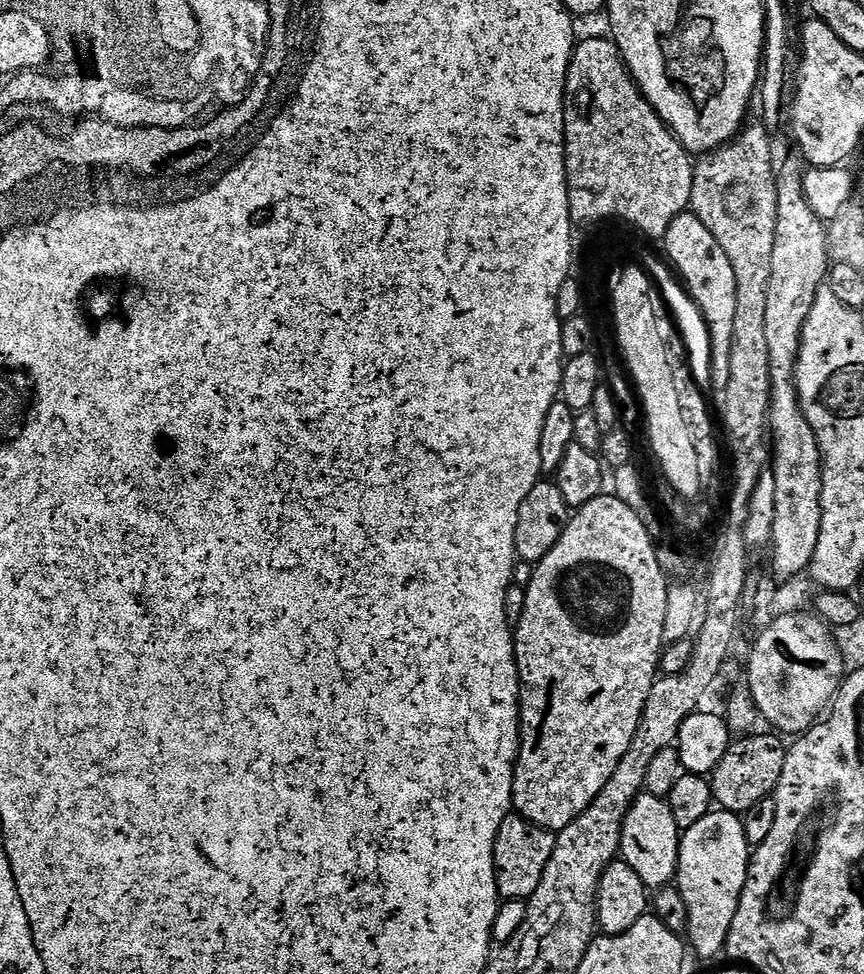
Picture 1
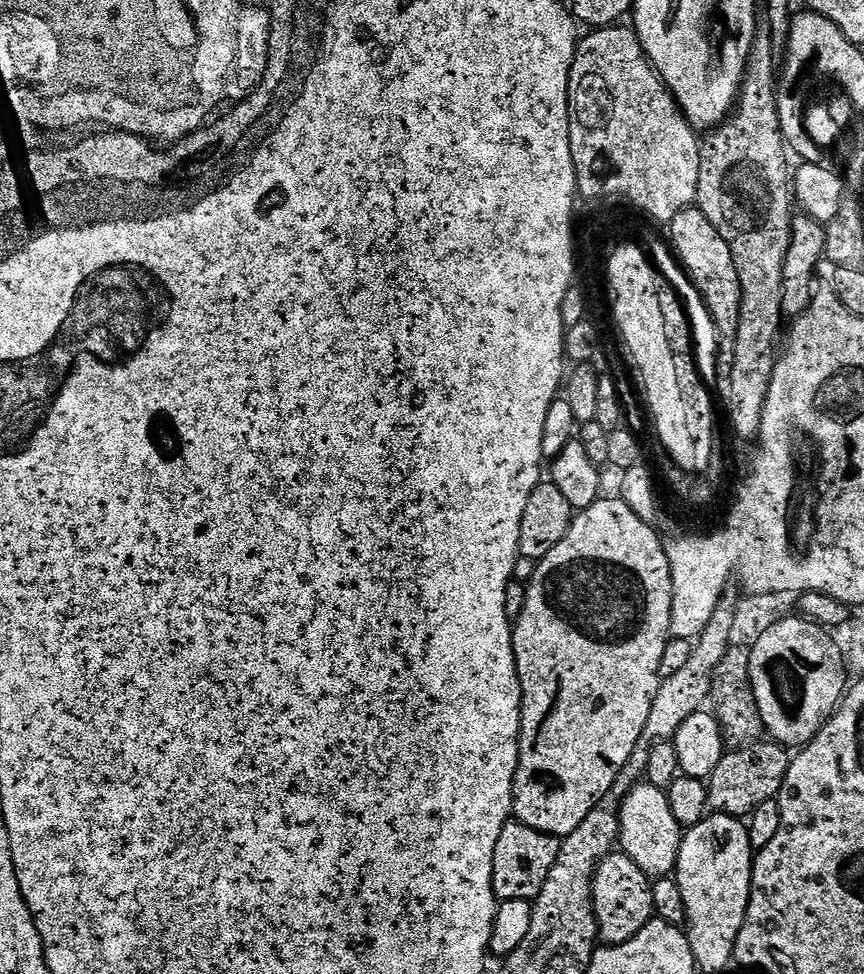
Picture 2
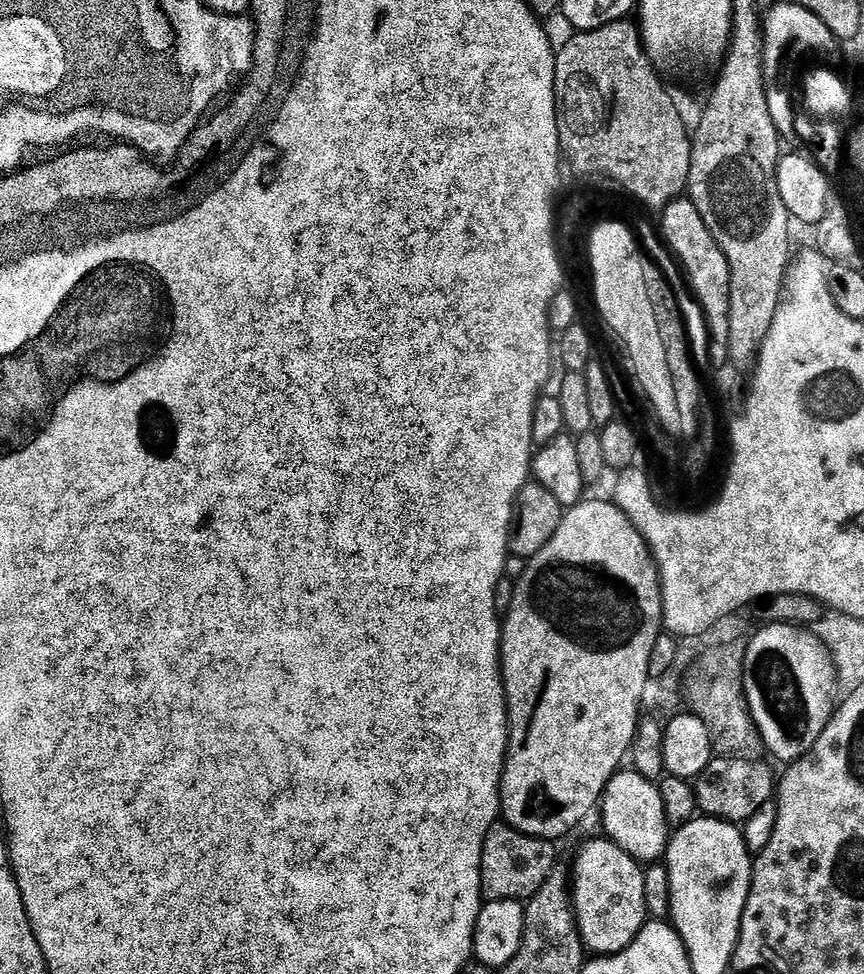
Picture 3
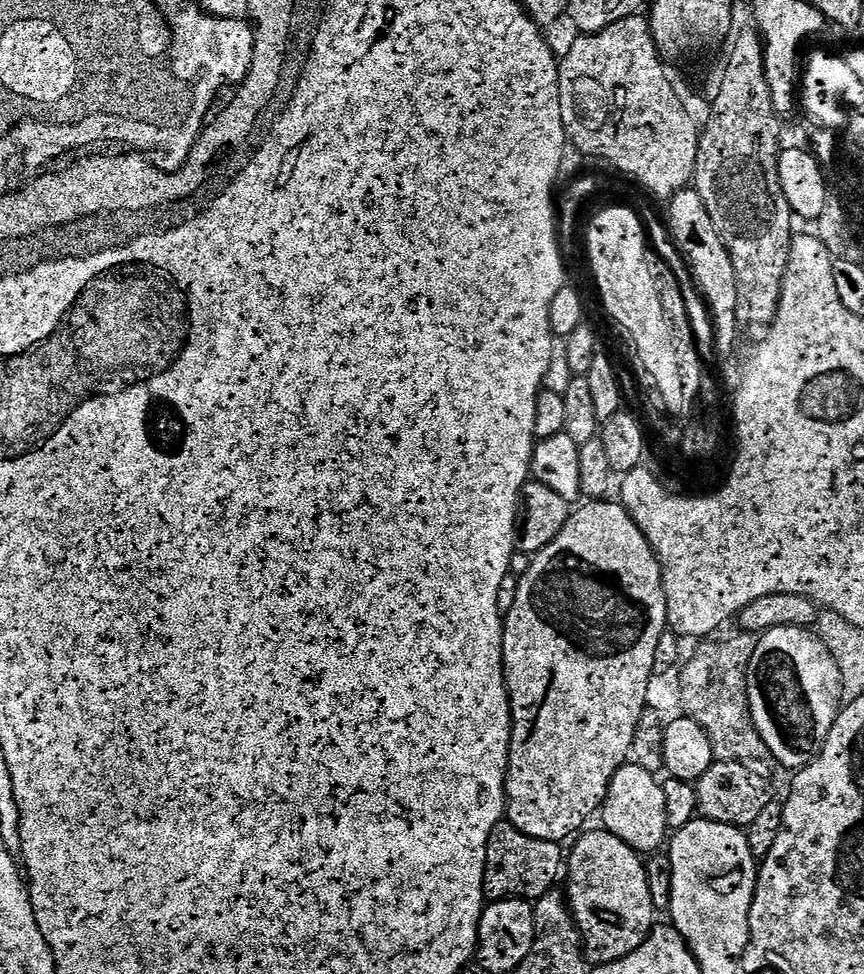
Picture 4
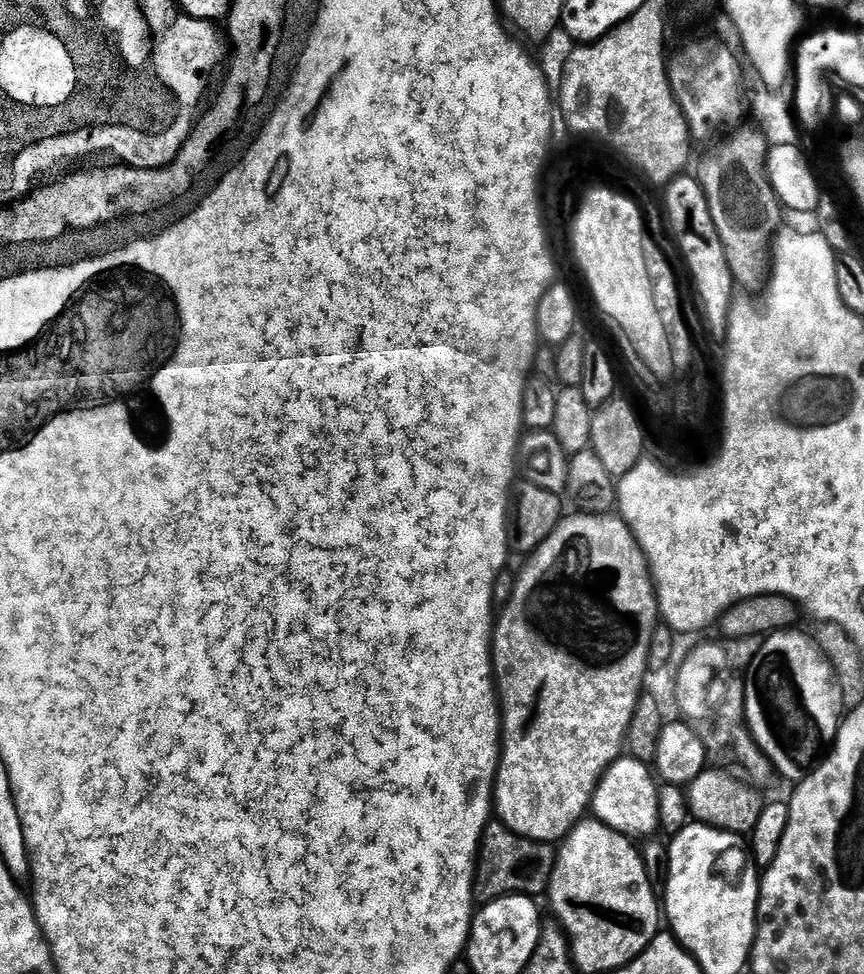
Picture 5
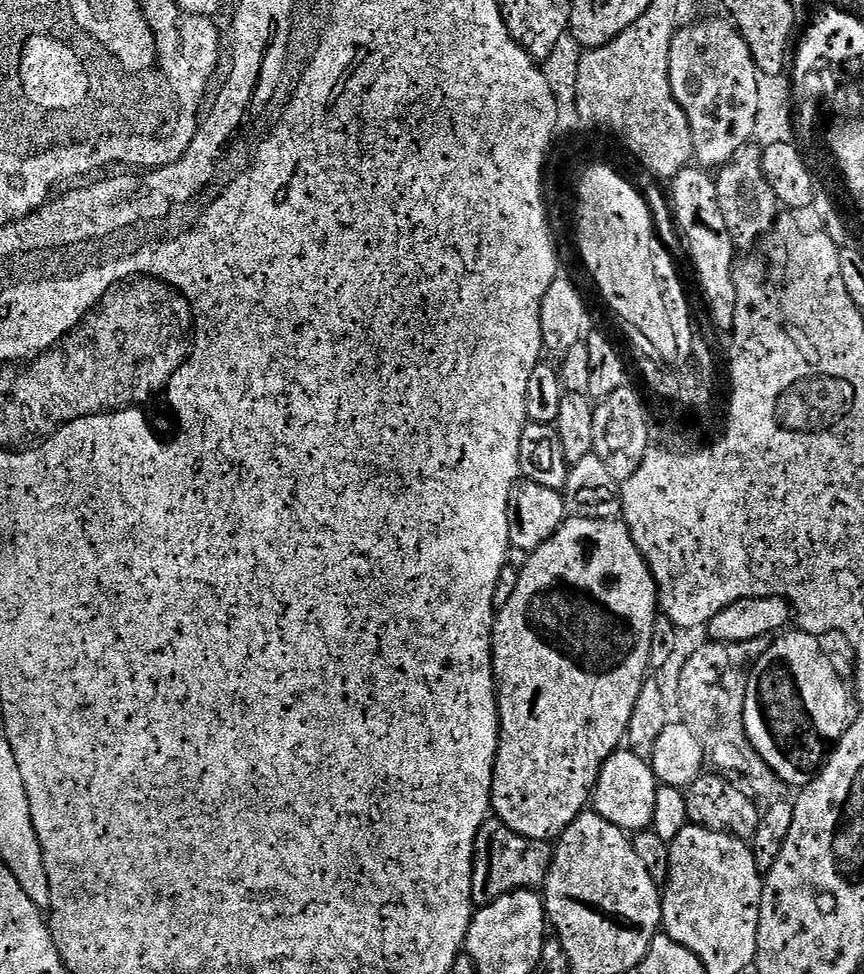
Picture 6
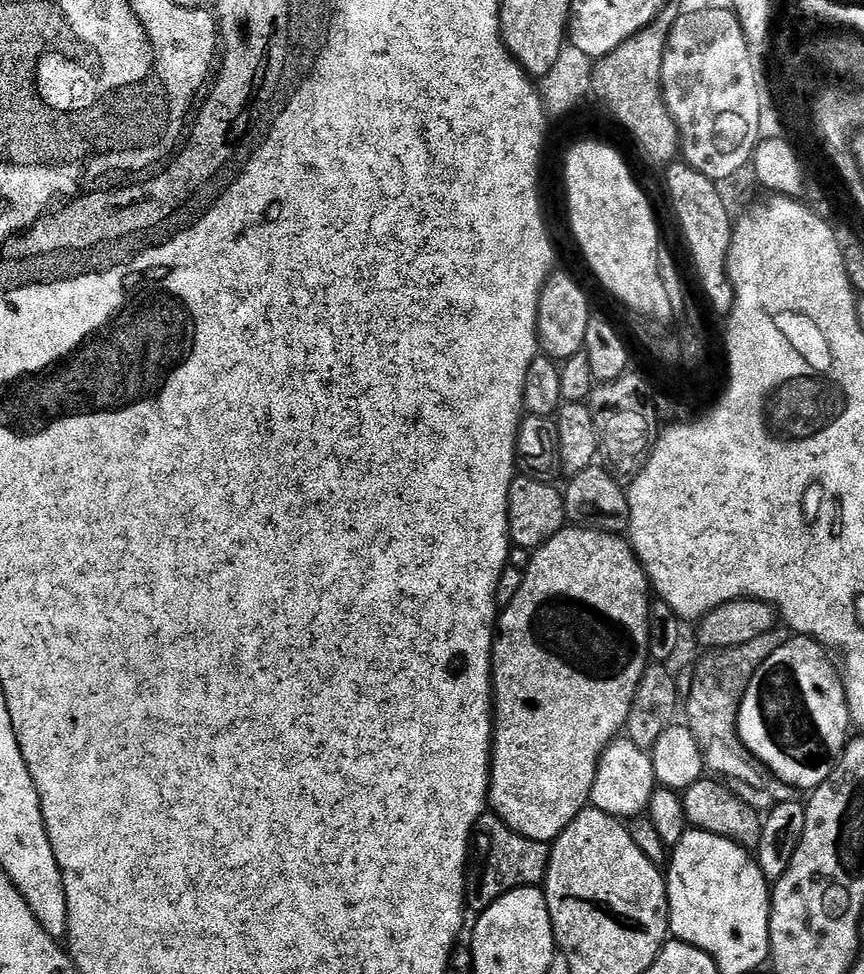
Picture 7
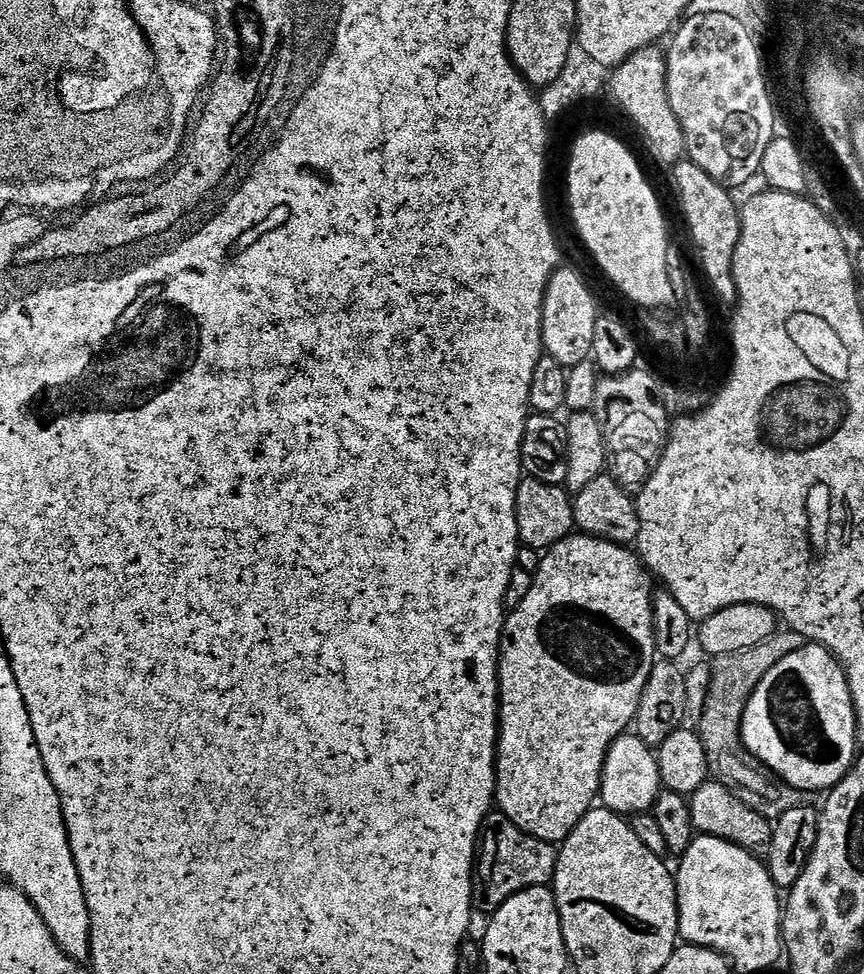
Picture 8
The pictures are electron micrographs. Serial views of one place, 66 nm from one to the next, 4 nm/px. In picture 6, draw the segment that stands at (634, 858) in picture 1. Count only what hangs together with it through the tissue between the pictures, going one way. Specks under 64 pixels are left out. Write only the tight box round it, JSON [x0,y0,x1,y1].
[594,750,658,834]

